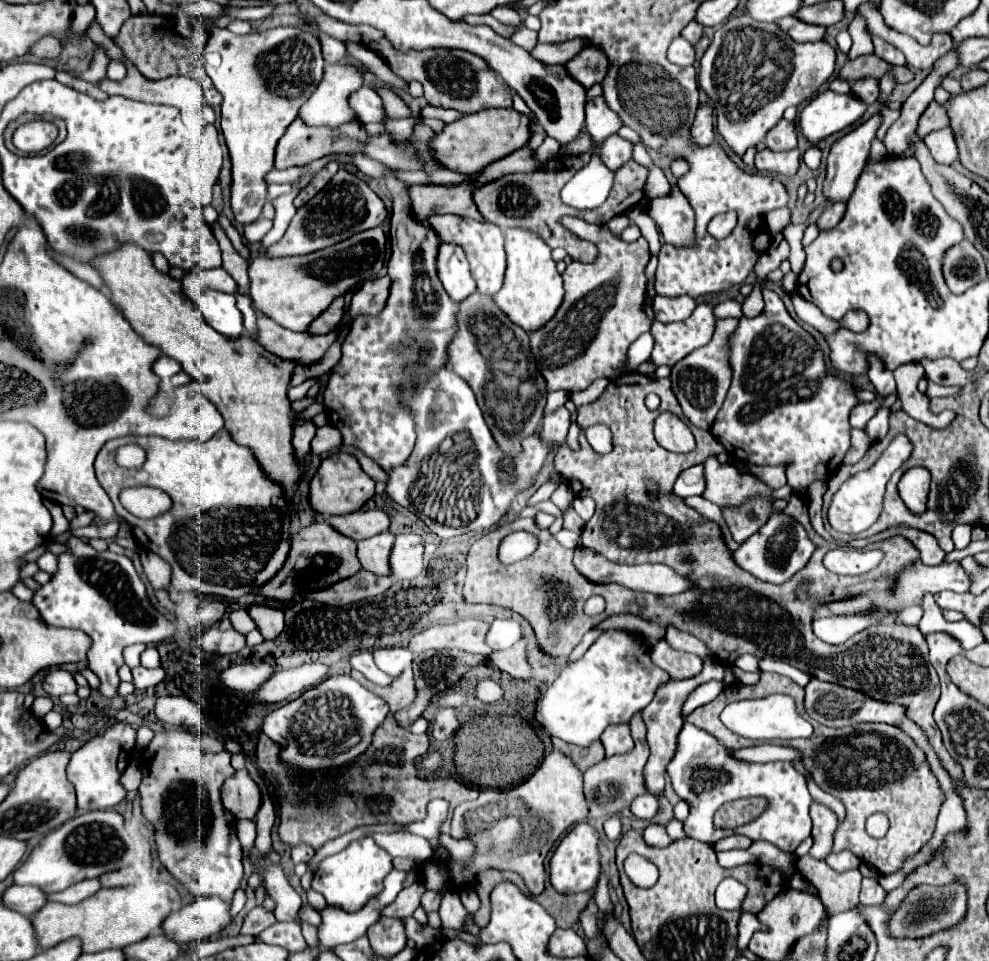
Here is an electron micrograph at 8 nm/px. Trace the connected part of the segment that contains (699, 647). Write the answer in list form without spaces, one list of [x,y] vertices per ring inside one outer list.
[[[668,628],[664,640],[670,644],[670,648],[684,650],[684,652],[692,652],[692,654],[698,654],[700,658],[714,658],[712,652],[702,642],[698,642],[698,638],[694,638],[692,634],[678,632],[676,628]]]

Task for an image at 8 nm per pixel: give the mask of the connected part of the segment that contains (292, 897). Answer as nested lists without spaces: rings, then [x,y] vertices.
[[[268,864],[260,870],[266,894],[274,900],[274,916],[278,922],[292,922],[298,918],[298,894],[284,876],[282,864]]]

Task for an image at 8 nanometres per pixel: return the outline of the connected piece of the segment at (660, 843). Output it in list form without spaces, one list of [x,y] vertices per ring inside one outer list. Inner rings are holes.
[[[650,824],[644,832],[642,832],[642,838],[648,846],[654,846],[654,848],[664,848],[668,846],[672,840],[668,838],[666,834],[666,828],[662,824]]]

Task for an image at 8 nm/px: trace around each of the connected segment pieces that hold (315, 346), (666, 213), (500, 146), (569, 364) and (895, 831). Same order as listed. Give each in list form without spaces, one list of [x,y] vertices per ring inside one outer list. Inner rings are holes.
[[[258,314],[258,336],[252,336],[258,340],[268,352],[292,360],[296,364],[310,366],[314,360],[320,360],[324,352],[340,338],[340,328],[344,326],[344,320],[340,326],[328,334],[310,334],[310,332],[292,332],[286,328],[280,328],[276,322],[270,318]]]
[[[672,188],[672,194],[666,198],[652,200],[648,208],[648,216],[658,224],[664,242],[674,246],[696,244],[694,210],[678,188]]]
[[[500,108],[480,110],[476,114],[462,116],[446,124],[442,132],[434,134],[434,138],[430,140],[432,160],[452,172],[478,174],[480,170],[484,170],[484,166],[504,158],[506,154],[512,154],[520,146],[526,146],[530,140],[528,124],[530,124],[528,116],[516,110],[500,110]]]
[[[564,218],[562,224],[572,230],[576,236],[590,240],[598,248],[596,262],[582,264],[582,262],[570,262],[562,274],[564,278],[564,302],[560,310],[540,328],[530,332],[530,348],[536,358],[536,366],[540,374],[546,380],[548,390],[584,390],[592,384],[596,378],[616,378],[624,370],[626,350],[628,346],[644,332],[652,328],[652,320],[644,312],[644,294],[646,294],[646,264],[650,260],[650,250],[646,238],[640,238],[636,242],[624,242],[618,236],[614,236],[606,224],[588,224],[578,218]]]
[[[812,722],[812,726],[812,736],[776,744],[796,748],[802,754],[800,762],[810,772],[814,782],[824,792],[844,802],[846,820],[834,832],[832,850],[850,850],[862,858],[862,862],[882,870],[882,874],[896,872],[906,856],[918,852],[918,848],[932,838],[936,816],[942,804],[940,786],[928,768],[924,752],[914,746],[910,736],[888,724],[828,728]],[[868,740],[876,740],[876,750],[866,746]],[[874,812],[884,812],[890,818],[890,830],[880,840],[868,836],[864,830],[866,818]]]

